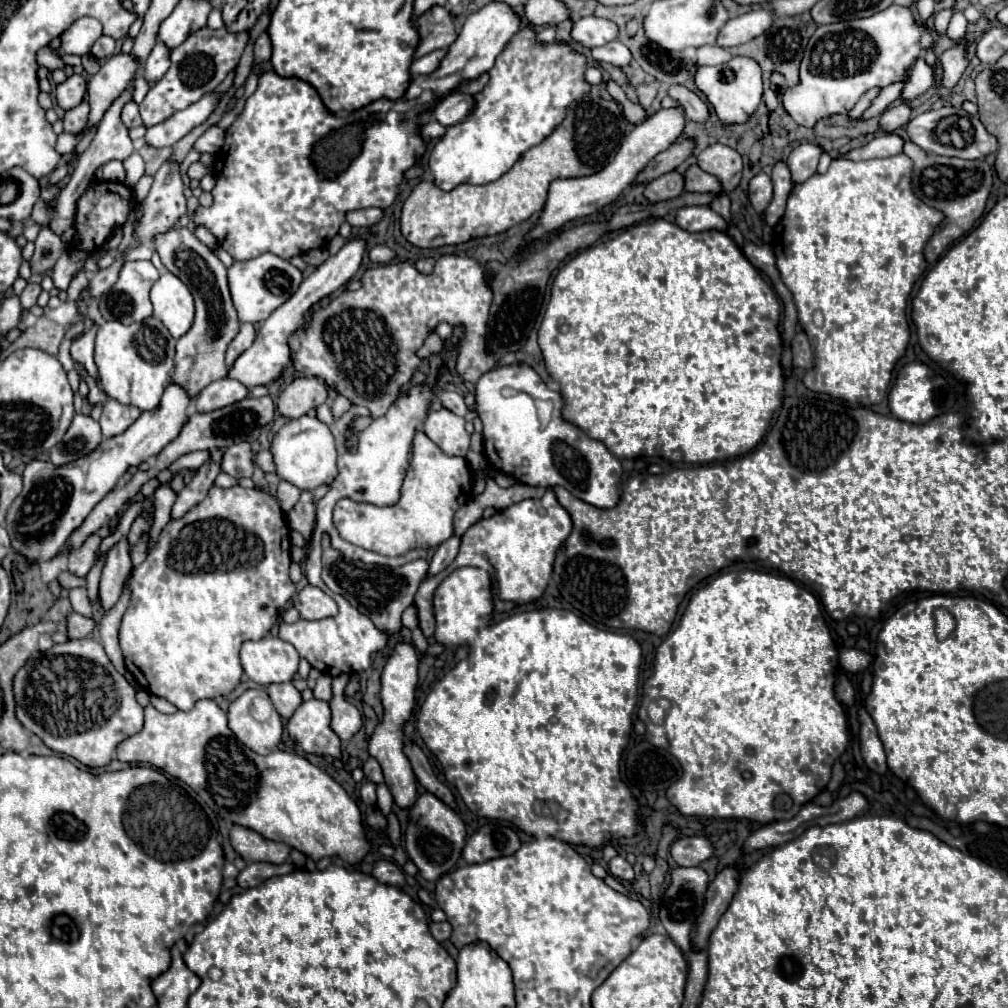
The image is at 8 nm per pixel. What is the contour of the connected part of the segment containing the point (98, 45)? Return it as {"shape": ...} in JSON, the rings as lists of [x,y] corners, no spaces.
{"shape":[[[101,35],[101,37],[95,41],[93,49],[91,49],[91,55],[93,55],[95,59],[107,59],[107,57],[111,57],[113,53],[115,53],[115,41],[113,41],[111,37],[107,37],[107,35]]]}

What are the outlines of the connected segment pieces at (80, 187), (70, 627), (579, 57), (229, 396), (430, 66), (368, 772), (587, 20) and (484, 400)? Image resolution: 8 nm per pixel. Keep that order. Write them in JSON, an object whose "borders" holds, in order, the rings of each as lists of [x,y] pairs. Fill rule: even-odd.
{"borders":[[[[129,87],[127,91],[123,91],[123,93],[111,103],[111,107],[107,109],[107,113],[103,115],[103,119],[101,119],[101,123],[99,123],[99,127],[97,127],[95,137],[91,139],[89,147],[87,147],[87,149],[83,151],[83,155],[79,157],[79,163],[77,163],[75,171],[71,173],[67,185],[63,187],[63,191],[61,191],[61,195],[59,195],[59,201],[57,201],[55,209],[53,209],[53,219],[51,219],[51,223],[49,223],[49,227],[51,227],[53,233],[63,235],[63,233],[71,227],[71,221],[73,221],[73,217],[75,217],[75,201],[81,197],[81,193],[83,193],[85,187],[89,185],[89,181],[93,179],[95,171],[97,171],[101,165],[105,165],[107,161],[111,161],[111,159],[121,159],[121,161],[123,161],[123,159],[127,159],[127,157],[135,151],[135,149],[133,149],[133,143],[131,143],[131,139],[129,139],[129,135],[127,135],[127,127],[123,127],[123,121],[121,121],[121,111],[123,111],[123,107],[125,107],[131,99],[133,99],[133,87]]],[[[71,613],[69,615],[69,621],[67,621],[67,635],[73,637],[73,639],[83,639],[83,637],[89,637],[95,629],[95,621],[93,617],[83,617],[79,613]]],[[[525,27],[517,35],[513,35],[509,45],[503,49],[493,69],[489,71],[489,83],[479,95],[475,95],[477,105],[473,115],[453,127],[447,127],[445,137],[437,143],[437,147],[433,147],[429,157],[433,183],[441,191],[453,191],[461,183],[483,185],[505,175],[527,149],[539,145],[547,135],[551,135],[551,131],[565,117],[565,111],[571,101],[577,101],[585,93],[589,93],[591,85],[583,79],[587,67],[589,67],[587,57],[583,53],[573,51],[569,45],[563,43],[539,45],[535,41],[535,31],[531,27]]],[[[217,379],[209,383],[199,397],[195,399],[195,411],[197,413],[207,413],[207,411],[217,411],[223,409],[231,403],[237,403],[249,395],[249,389],[235,381],[235,379]]],[[[437,49],[437,51],[433,51],[433,53],[427,53],[425,57],[421,57],[421,59],[417,59],[413,65],[411,65],[411,75],[415,77],[415,75],[425,75],[425,73],[433,73],[435,69],[437,69],[437,65],[439,65],[439,61],[445,57],[445,49]]],[[[369,757],[369,759],[365,761],[365,765],[363,765],[363,773],[365,773],[365,779],[367,779],[367,781],[371,781],[371,783],[375,783],[375,785],[381,785],[381,783],[383,783],[383,773],[381,773],[381,767],[379,767],[377,759]]],[[[583,17],[573,23],[571,39],[583,49],[593,49],[617,39],[617,25],[601,17]]],[[[503,365],[483,373],[475,385],[475,395],[477,413],[483,421],[483,455],[491,469],[503,471],[525,485],[561,485],[577,499],[599,509],[617,505],[621,461],[601,441],[589,439],[563,417],[565,401],[561,393],[547,389],[529,365]],[[535,399],[551,399],[555,403],[551,423],[545,429],[541,429]]]]}

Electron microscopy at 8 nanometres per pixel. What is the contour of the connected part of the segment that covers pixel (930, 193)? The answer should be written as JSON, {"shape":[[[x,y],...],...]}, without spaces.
{"shape":[[[907,137],[903,153],[913,161],[913,191],[915,195],[925,201],[927,205],[939,209],[945,215],[945,221],[937,227],[929,243],[925,245],[925,259],[929,263],[935,263],[943,251],[967,235],[967,231],[973,229],[977,219],[983,215],[991,185],[993,185],[993,167],[987,161],[965,161],[957,157],[943,157],[943,155],[933,155],[923,151],[921,147],[913,145]]]}

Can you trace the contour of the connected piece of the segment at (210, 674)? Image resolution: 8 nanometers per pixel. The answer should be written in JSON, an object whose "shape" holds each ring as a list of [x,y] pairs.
{"shape":[[[211,487],[207,497],[201,501],[201,505],[193,507],[185,517],[177,521],[169,521],[169,525],[161,531],[159,541],[155,549],[147,555],[147,559],[133,569],[131,575],[131,605],[127,607],[121,627],[119,627],[119,645],[125,657],[125,665],[129,673],[137,679],[137,683],[159,697],[165,697],[169,703],[173,703],[179,711],[191,711],[191,707],[199,699],[213,699],[217,695],[229,695],[241,681],[243,667],[239,663],[239,649],[245,641],[259,641],[269,635],[271,627],[279,621],[279,617],[285,613],[285,607],[289,605],[291,597],[295,595],[295,583],[289,577],[289,565],[291,565],[291,537],[289,537],[289,527],[285,521],[285,513],[281,511],[279,503],[275,497],[261,489],[243,489],[243,487],[231,487],[231,489],[221,489],[221,487]]]}

